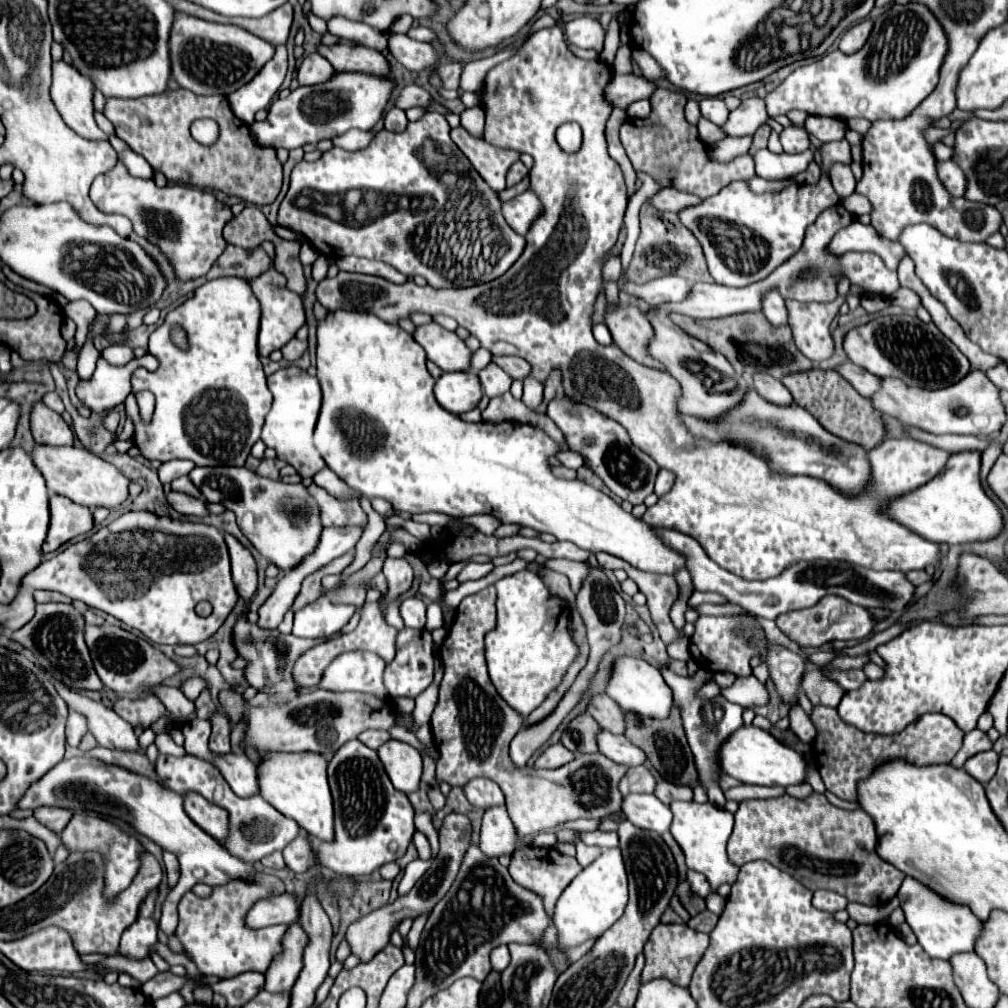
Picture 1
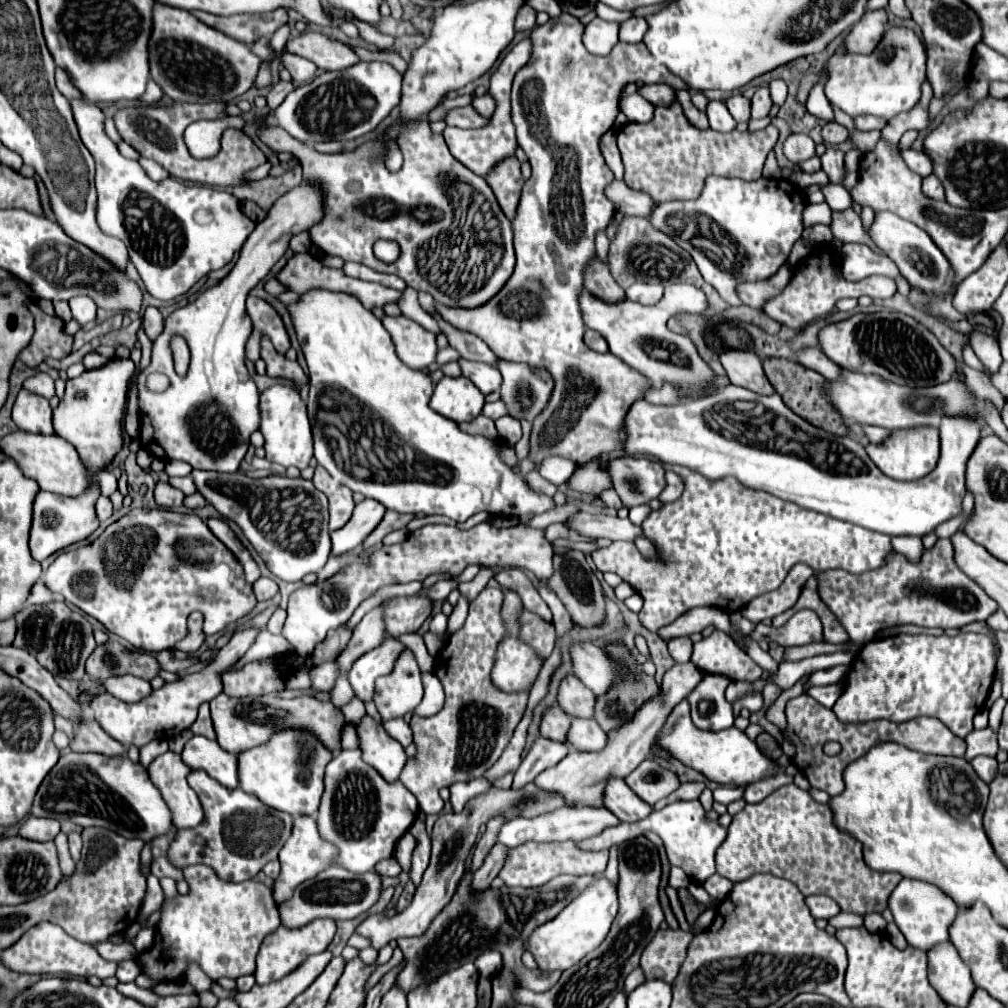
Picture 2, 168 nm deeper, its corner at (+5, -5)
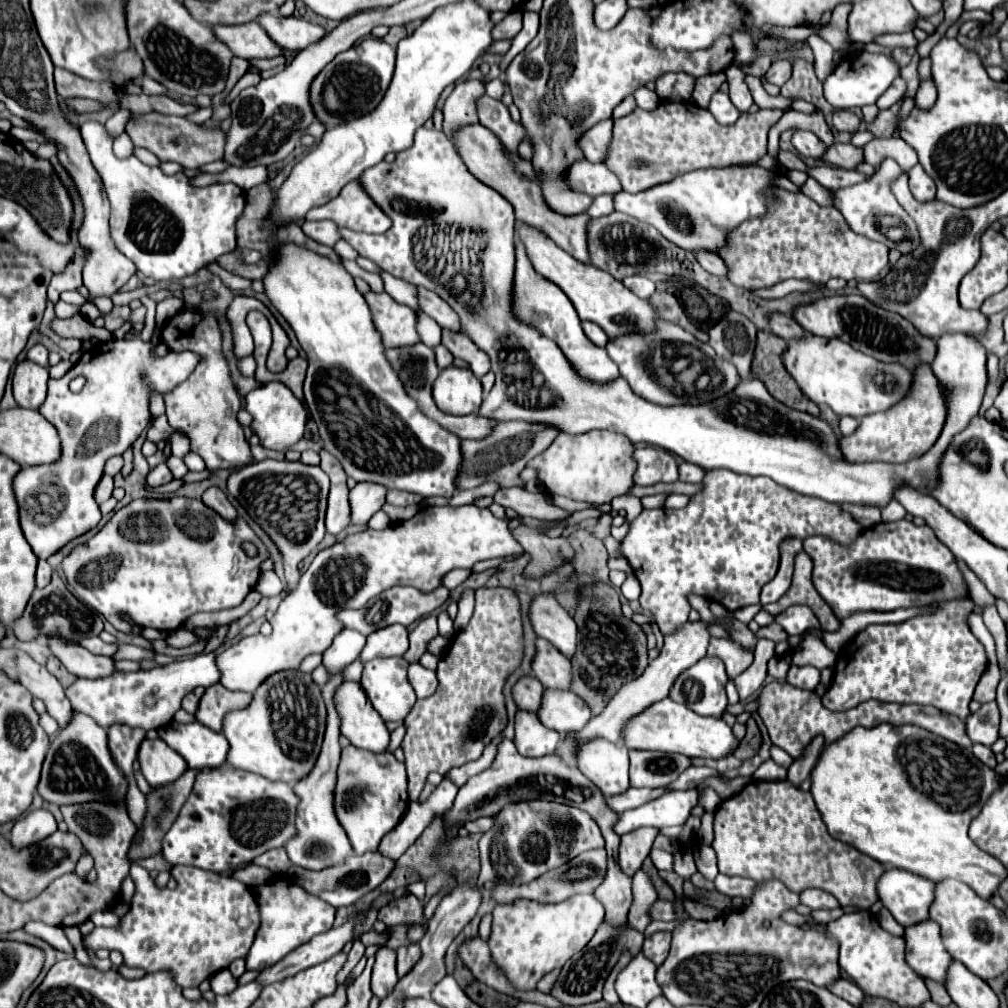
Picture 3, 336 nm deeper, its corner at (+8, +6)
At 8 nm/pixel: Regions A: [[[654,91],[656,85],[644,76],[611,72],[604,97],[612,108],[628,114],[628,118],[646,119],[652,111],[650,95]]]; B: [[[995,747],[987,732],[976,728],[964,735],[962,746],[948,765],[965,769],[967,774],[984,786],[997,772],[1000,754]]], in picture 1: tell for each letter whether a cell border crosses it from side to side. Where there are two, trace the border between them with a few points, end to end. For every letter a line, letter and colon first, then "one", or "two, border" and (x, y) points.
A: two, border (649, 100), (640, 98), (624, 112)
B: two, border (994, 749), (977, 752), (962, 765), (962, 768)

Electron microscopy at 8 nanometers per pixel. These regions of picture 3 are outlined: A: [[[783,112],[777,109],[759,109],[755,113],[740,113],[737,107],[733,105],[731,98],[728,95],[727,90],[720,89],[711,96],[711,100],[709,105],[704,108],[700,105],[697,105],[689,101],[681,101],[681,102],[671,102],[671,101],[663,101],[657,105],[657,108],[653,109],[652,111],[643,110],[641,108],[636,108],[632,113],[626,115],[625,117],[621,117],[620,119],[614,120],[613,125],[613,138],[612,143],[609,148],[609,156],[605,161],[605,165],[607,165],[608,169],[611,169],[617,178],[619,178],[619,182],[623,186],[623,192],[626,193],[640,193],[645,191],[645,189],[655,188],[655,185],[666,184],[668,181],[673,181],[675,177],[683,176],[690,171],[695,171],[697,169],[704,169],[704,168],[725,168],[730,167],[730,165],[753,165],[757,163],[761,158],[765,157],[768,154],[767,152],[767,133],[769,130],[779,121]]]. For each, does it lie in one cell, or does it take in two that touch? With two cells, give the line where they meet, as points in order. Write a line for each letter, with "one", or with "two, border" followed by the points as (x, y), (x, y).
A: two, border (705, 108), (720, 123), (725, 125), (731, 124), (742, 114)

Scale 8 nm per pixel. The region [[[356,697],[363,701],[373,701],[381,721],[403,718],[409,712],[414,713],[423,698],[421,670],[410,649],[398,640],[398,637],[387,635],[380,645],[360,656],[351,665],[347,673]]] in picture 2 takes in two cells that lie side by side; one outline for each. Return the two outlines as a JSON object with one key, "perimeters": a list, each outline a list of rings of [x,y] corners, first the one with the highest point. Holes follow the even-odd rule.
{"perimeters":[[[[387,635],[380,645],[360,656],[351,665],[347,673],[356,697],[363,701],[373,701],[374,682],[378,677],[388,675],[394,669],[395,661],[407,647],[398,640],[398,637]]],[[[403,649],[403,652],[395,661],[394,669],[388,675],[378,677],[374,682],[374,697],[375,704],[381,721],[403,718],[409,712],[414,713],[420,701],[423,698],[424,688],[422,685],[421,670],[414,658],[414,654],[410,649]]]]}

